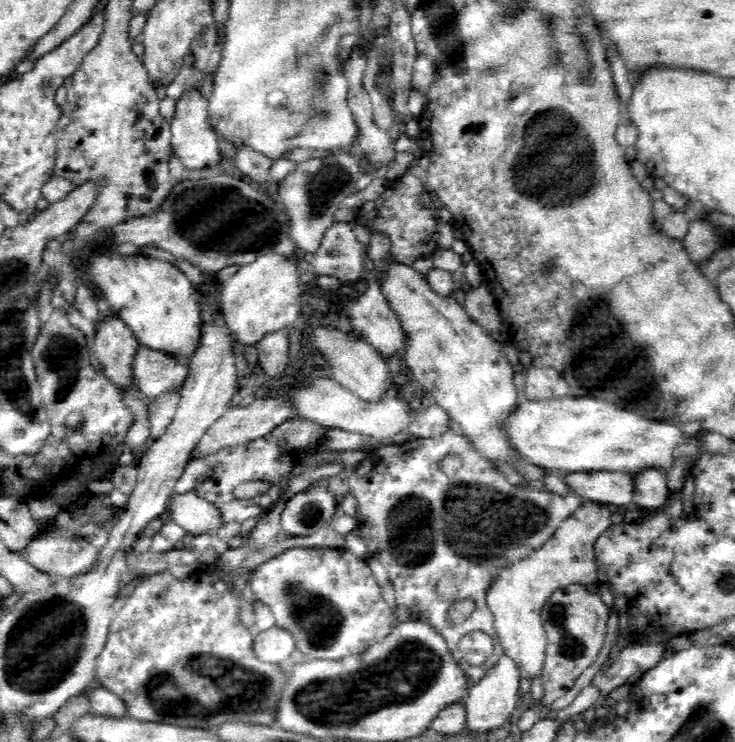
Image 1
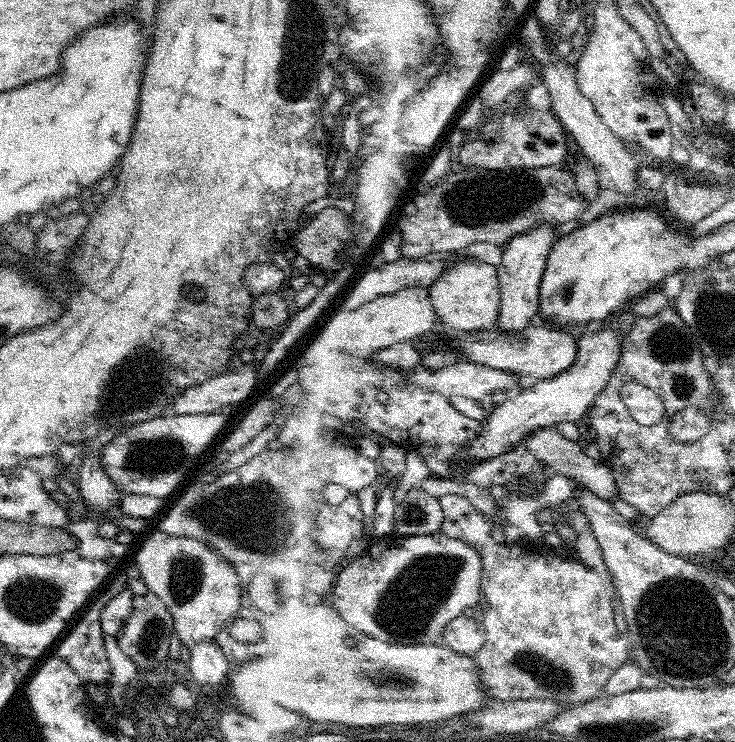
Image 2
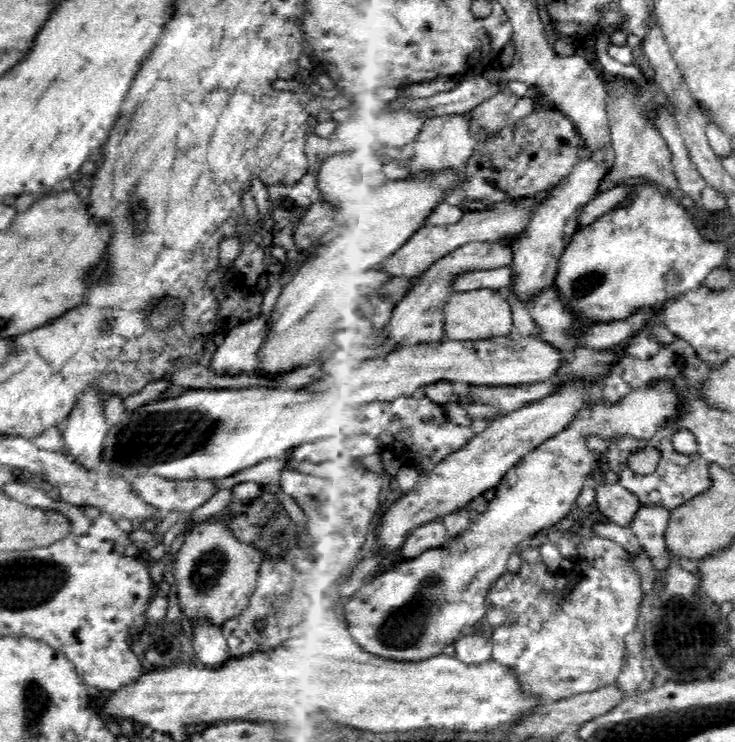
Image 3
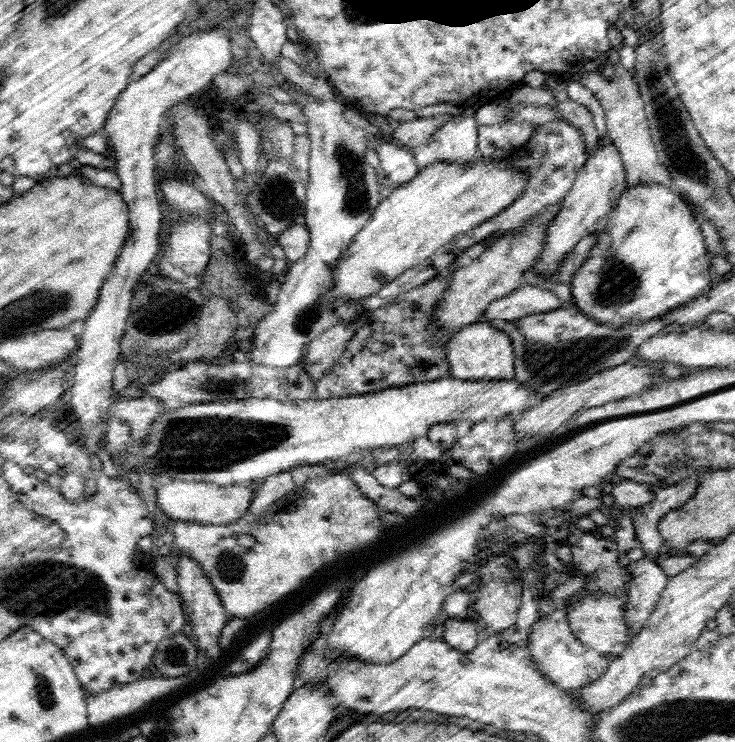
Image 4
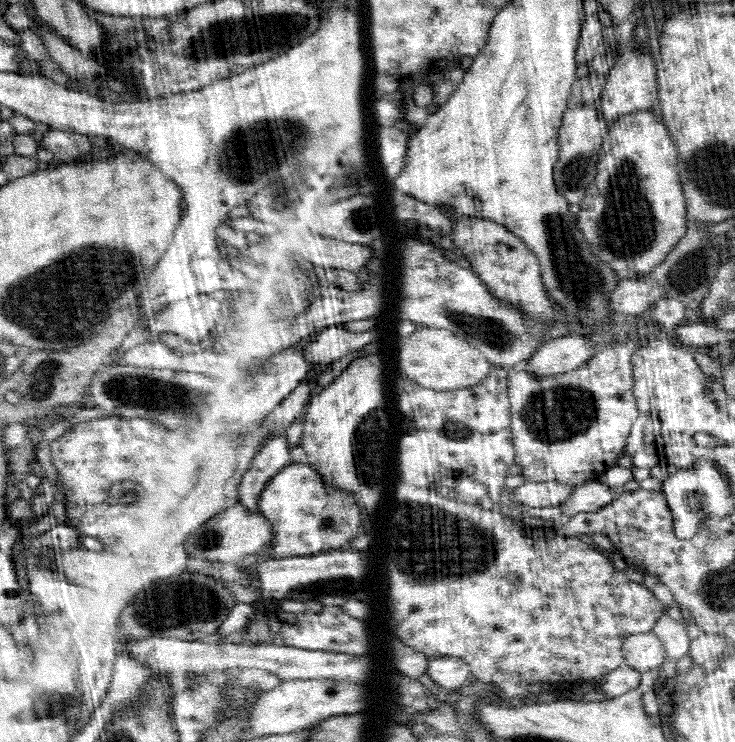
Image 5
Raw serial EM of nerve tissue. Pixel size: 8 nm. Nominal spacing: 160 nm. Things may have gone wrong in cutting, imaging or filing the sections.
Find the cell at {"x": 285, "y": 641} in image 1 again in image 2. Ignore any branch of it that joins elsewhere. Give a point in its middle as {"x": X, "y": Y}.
{"x": 466, "y": 636}

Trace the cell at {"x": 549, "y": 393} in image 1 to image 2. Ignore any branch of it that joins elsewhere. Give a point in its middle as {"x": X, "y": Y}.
{"x": 238, "y": 387}

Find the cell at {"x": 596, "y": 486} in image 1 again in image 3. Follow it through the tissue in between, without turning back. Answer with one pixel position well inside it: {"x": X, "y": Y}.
{"x": 184, "y": 495}

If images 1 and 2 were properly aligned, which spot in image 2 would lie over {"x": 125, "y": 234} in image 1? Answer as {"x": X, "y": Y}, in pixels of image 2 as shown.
{"x": 604, "y": 217}

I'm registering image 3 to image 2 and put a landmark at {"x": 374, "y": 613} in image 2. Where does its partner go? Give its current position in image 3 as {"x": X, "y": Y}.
{"x": 382, "y": 622}

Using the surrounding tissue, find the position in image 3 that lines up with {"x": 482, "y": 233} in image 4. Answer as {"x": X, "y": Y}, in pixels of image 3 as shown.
{"x": 476, "y": 210}

